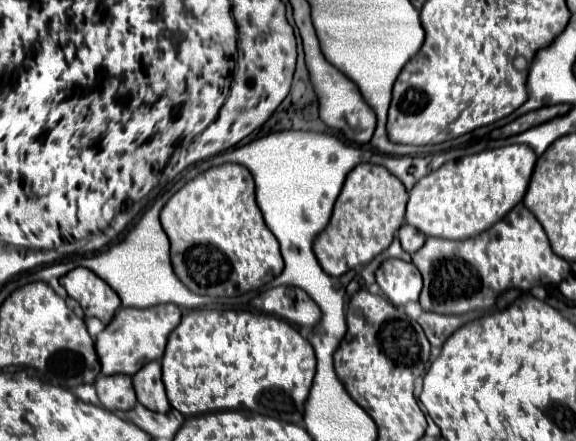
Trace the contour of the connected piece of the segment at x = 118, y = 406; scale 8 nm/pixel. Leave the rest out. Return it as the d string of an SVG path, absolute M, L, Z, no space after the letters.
M99 374L97 380L95 380L95 388L97 388L99 402L111 412L131 410L137 402L135 390L133 390L133 384L131 384L131 376Z

